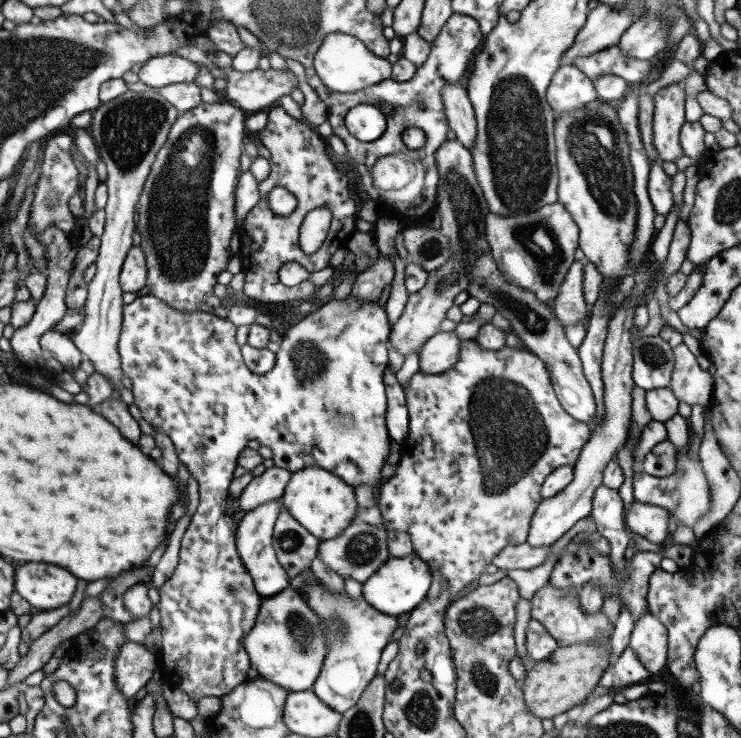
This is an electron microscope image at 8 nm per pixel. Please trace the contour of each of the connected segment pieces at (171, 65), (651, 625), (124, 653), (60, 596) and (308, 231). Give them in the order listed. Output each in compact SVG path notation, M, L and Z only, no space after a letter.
M163 55L149 58L141 65L137 77L139 82L157 88L178 82L193 82L197 76L197 63L179 56Z
M649 612L634 623L628 647L649 675L666 666L666 630Z
M126 641L115 653L115 688L123 698L133 700L136 692L145 687L156 667L156 656L143 644Z
M27 562L15 570L13 590L33 611L49 611L67 605L75 592L77 578L51 564Z
M319 206L305 214L298 228L298 244L303 254L313 254L326 239L331 212L329 206Z

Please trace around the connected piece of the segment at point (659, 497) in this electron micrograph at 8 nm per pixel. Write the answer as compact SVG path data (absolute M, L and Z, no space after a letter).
M692 438L685 442L684 452L675 450L675 471L665 477L654 477L646 474L644 469L633 473L633 499L636 502L659 506L672 513L676 525L686 525L693 528L693 524L707 511L709 507L709 490L701 471L699 454L692 454L690 445Z

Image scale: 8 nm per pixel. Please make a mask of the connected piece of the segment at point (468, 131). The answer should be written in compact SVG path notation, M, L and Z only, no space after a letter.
M457 83L443 85L441 100L446 124L455 134L457 142L471 150L476 134L476 120L464 85Z

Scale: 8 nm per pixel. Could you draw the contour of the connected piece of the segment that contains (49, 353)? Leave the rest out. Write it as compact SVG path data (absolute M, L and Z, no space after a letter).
M51 329L39 337L39 344L47 357L55 358L57 362L66 368L77 368L81 360L81 353L71 342L71 338Z

